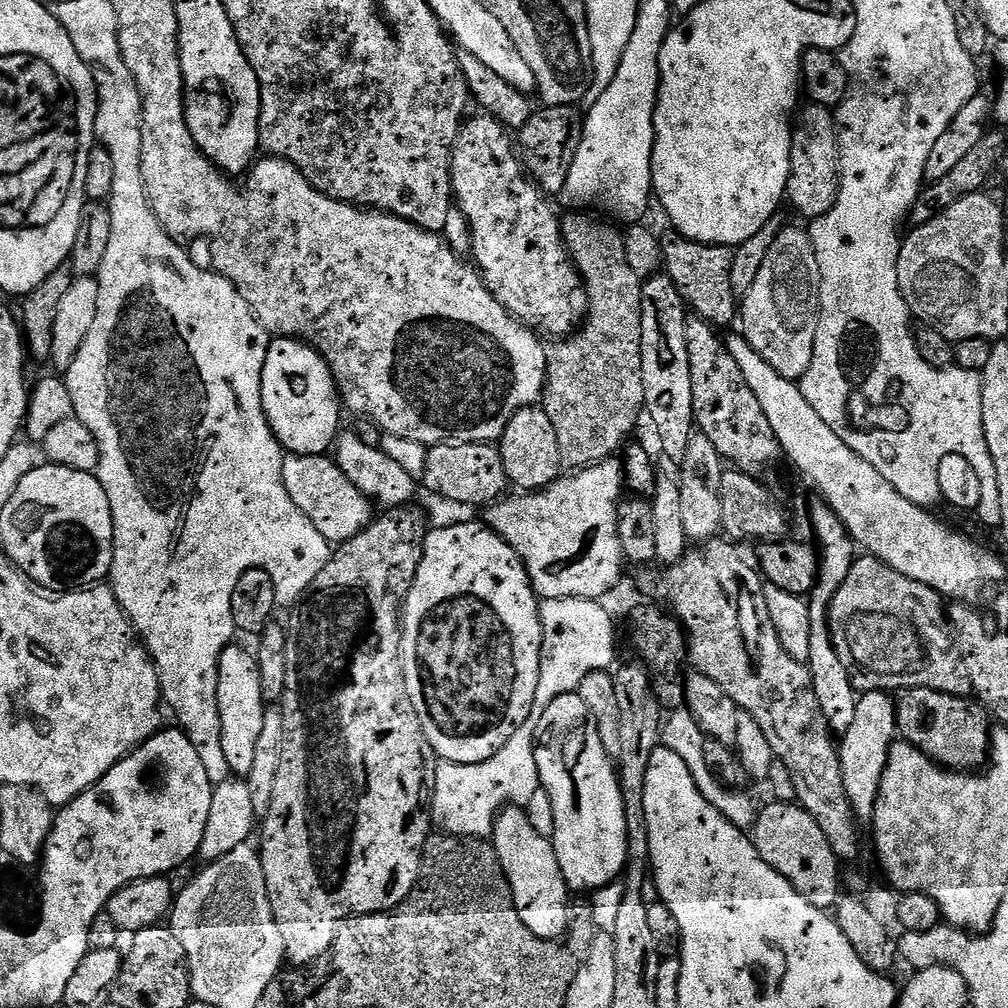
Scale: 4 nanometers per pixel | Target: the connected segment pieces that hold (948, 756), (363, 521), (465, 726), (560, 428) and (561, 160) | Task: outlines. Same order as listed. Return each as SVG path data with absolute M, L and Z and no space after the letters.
M905 688L895 701L897 733L941 768L976 770L989 759L990 716L975 699L942 694L938 690Z
M291 454L284 457L284 469L282 478L286 486L286 494L310 518L310 522L326 538L329 544L339 546L345 544L350 538L354 538L374 519L373 501L342 474L342 470L336 465L335 459L327 455L322 456L293 456Z
M487 523L480 524L448 524L445 528L433 527L424 539L422 562L418 566L418 574L412 583L402 605L402 659L404 662L404 681L410 702L414 702L414 710L418 714L418 722L422 722L424 737L430 742L433 752L441 761L450 764L477 764L486 762L510 742L514 730L526 722L530 714L530 706L534 706L534 694L538 690L538 674L540 673L540 651L542 650L542 622L540 621L540 600L528 577L528 571L510 545L493 532Z
M572 210L567 215L560 221L560 233L584 280L588 315L579 330L547 349L548 376L544 379L542 407L558 437L561 465L579 470L613 459L629 443L628 435L635 430L640 416L642 420L644 286L626 262L624 232L616 229L619 227L615 223L584 210Z
M573 105L566 107L544 106L541 109L537 109L527 124L519 131L518 144L522 149L525 169L533 181L539 184L542 192L550 196L558 196L566 182L570 166L573 165L574 158L577 156L577 148L581 145L584 133L584 116Z

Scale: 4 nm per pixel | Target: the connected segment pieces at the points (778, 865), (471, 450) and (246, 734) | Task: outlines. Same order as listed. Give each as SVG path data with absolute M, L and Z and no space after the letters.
M768 802L764 809L761 807L757 811L750 835L752 845L758 850L762 862L782 874L782 878L786 878L786 882L790 882L790 886L794 886L794 890L798 890L798 894L802 894L802 898L810 902L810 906L835 909L836 901L842 895L842 864L834 854L830 842L826 842L826 834L822 834L818 822L810 818L806 809L796 802Z
M433 444L428 448L422 484L452 504L491 506L509 491L508 475L502 466L499 447L490 444Z
M229 646L220 656L218 670L218 714L220 715L220 741L222 754L226 754L228 771L233 777L247 778L254 763L257 741L262 731L266 701L262 694L262 678L256 657L244 648Z

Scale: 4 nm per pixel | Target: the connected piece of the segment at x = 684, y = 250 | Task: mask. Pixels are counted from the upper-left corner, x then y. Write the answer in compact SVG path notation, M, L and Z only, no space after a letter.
M668 230L660 236L660 249L664 255L663 271L678 286L685 305L692 308L699 319L723 330L738 320L738 297L730 286L730 269L734 267L734 251L726 244L703 244L686 238L681 232Z

